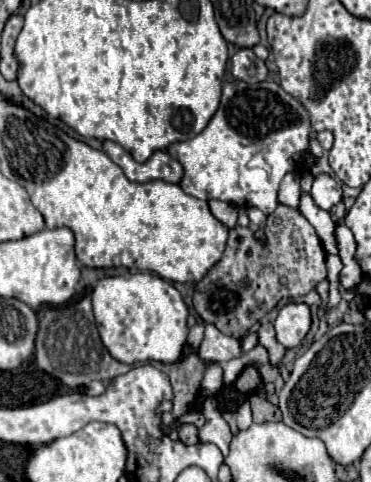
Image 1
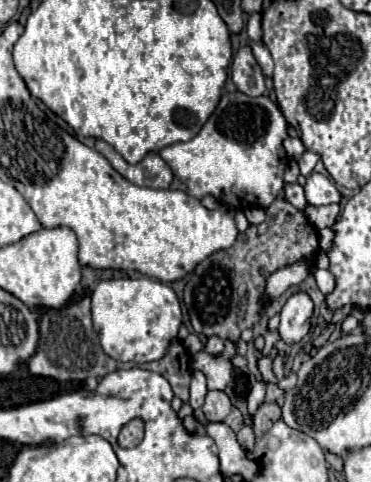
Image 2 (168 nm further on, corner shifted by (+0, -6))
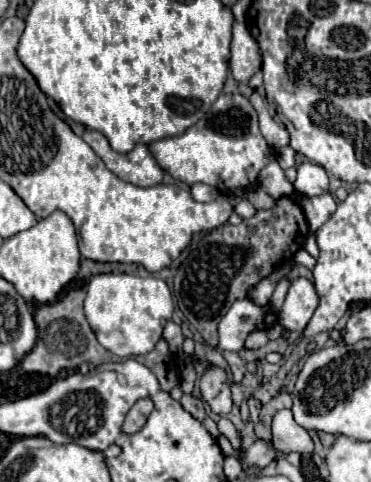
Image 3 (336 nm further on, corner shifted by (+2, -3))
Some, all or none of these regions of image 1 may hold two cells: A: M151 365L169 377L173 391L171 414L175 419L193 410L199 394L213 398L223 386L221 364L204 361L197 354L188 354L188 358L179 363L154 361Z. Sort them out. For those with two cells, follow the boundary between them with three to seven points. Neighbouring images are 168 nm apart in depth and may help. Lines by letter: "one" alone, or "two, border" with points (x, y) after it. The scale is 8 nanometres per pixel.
A: two, border (210, 363), (201, 378), (201, 393)

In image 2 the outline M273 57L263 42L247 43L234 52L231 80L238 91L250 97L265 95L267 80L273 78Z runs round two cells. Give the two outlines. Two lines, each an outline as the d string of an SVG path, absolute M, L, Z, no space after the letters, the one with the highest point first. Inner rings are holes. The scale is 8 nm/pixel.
M250 42L250 46L256 62L258 62L260 70L262 70L262 75L264 75L265 79L271 80L273 78L274 63L270 51L267 50L263 42Z
M250 43L244 44L234 52L230 66L231 80L238 91L250 97L265 95L268 85L267 79L262 75L262 70L256 62Z

